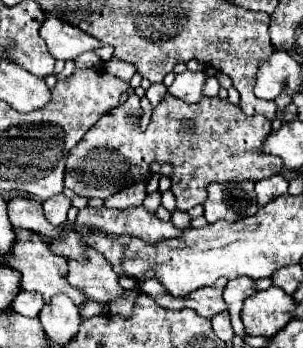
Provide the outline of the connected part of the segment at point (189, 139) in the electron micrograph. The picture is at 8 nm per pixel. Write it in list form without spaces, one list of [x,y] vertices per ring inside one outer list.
[[[130,94],[126,102],[106,112],[84,134],[66,160],[66,188],[84,198],[106,200],[132,184],[148,182],[152,164],[172,164],[172,192],[178,210],[188,212],[206,200],[206,188],[212,182],[258,182],[278,174],[284,166],[278,156],[262,152],[262,144],[272,132],[270,120],[264,116],[246,116],[240,106],[220,100],[218,96],[188,104],[166,94],[160,104],[154,106],[146,130],[140,128],[138,112],[140,98]]]

